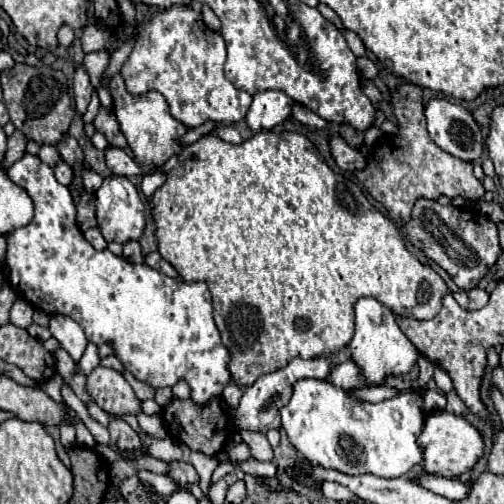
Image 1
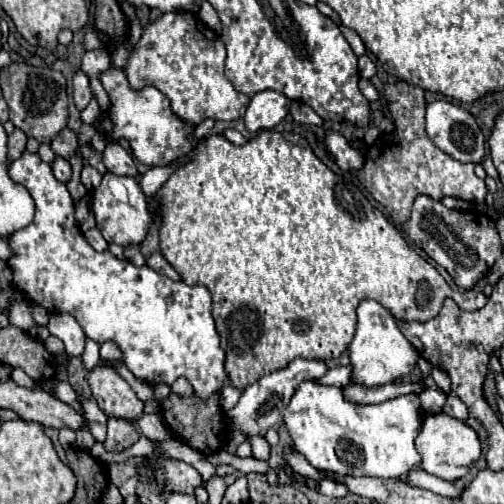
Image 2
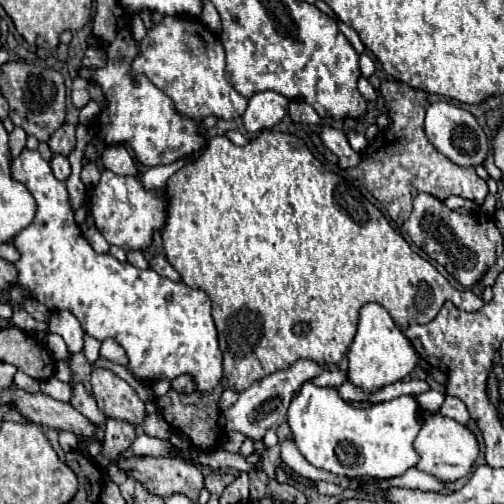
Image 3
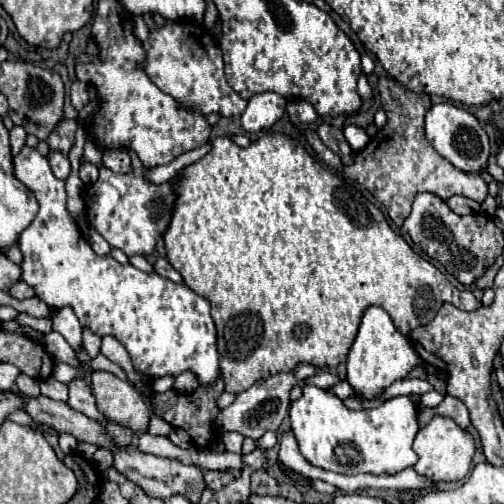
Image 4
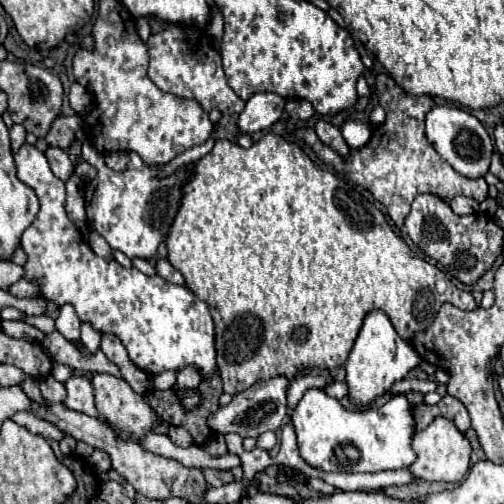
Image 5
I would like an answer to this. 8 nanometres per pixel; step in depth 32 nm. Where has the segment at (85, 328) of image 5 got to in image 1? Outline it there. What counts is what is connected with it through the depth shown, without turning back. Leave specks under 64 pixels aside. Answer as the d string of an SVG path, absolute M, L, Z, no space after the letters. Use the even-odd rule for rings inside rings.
M90 342L88 348L86 348L86 352L84 352L84 356L82 356L80 362L78 362L78 372L84 374L84 376L88 376L98 364L100 364L100 358L98 358L98 354L96 354L96 346Z

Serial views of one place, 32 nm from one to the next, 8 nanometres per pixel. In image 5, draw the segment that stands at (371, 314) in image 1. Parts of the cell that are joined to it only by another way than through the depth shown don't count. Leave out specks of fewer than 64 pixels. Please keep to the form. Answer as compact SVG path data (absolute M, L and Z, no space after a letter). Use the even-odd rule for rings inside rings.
M370 310L346 360L346 384L350 400L354 400L358 406L372 402L374 398L382 396L396 380L406 378L408 372L416 368L420 362L422 358L418 356L418 352L412 348L410 342L400 338L390 318L382 310Z

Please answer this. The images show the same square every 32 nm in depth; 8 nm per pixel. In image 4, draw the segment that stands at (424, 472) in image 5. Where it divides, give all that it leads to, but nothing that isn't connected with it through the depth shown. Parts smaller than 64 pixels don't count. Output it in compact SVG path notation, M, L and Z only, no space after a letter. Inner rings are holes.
M434 416L414 440L414 452L418 454L418 462L414 464L414 470L418 474L424 474L426 478L432 478L436 482L456 482L462 480L472 466L472 458L476 454L474 438L468 430L460 428L454 420L448 420L444 416Z

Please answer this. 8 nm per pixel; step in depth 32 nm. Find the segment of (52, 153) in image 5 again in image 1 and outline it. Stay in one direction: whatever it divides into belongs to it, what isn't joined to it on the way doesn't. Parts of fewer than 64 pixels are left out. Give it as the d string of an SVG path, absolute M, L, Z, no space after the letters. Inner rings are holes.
M60 162L60 164L54 168L54 176L56 176L56 180L58 180L60 184L70 186L70 182L72 182L72 178L74 178L74 172L72 172L72 168L70 168L66 162Z

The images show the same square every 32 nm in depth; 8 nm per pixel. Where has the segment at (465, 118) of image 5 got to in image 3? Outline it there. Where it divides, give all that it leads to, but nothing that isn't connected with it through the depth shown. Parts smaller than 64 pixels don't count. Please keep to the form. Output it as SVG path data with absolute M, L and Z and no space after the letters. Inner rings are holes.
M436 102L428 106L426 136L444 156L448 156L452 162L460 166L478 166L484 162L488 154L488 138L480 128L480 124L476 122L476 118L468 110L458 108L456 104L450 104L450 102Z

